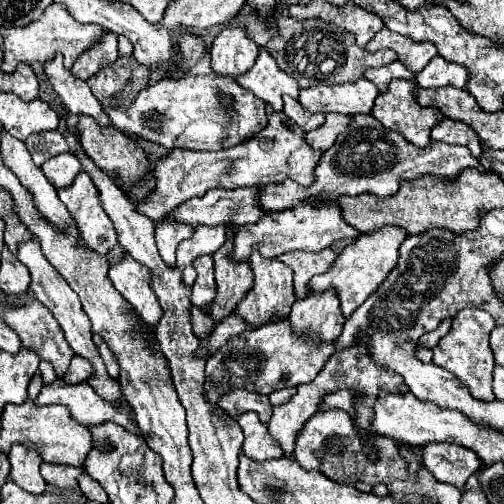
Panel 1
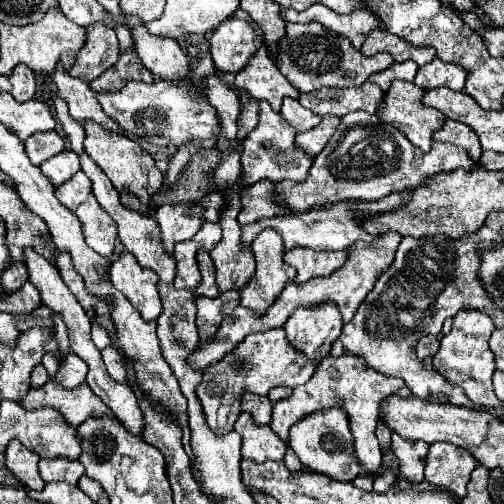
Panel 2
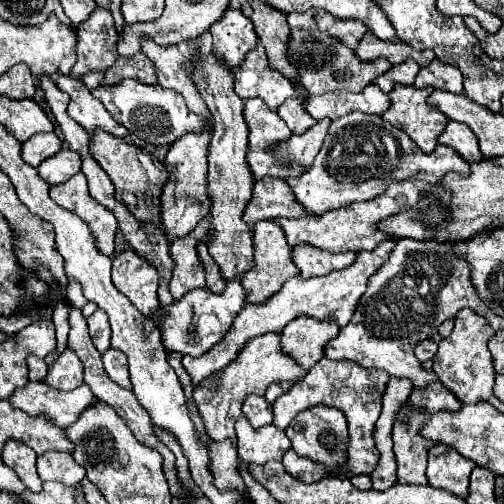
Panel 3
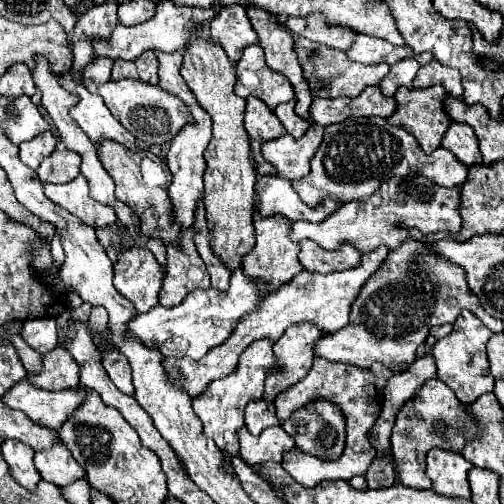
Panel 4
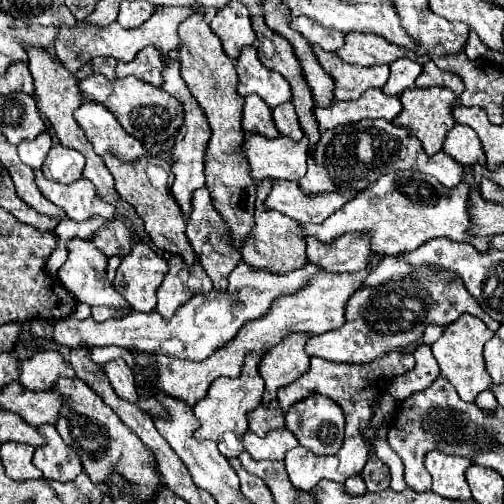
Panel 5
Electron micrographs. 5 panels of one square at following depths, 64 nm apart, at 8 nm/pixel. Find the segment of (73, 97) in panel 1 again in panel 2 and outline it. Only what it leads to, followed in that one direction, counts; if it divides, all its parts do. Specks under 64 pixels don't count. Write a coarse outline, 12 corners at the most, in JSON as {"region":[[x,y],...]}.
{"region":[[58,64],[50,76],[72,118],[118,132],[88,82]]}

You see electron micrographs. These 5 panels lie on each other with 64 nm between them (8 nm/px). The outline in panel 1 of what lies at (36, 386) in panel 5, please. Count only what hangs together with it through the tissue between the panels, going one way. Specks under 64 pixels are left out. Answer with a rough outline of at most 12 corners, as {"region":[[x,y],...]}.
{"region":[[74,356],[64,380],[78,384],[92,378],[92,364]]}

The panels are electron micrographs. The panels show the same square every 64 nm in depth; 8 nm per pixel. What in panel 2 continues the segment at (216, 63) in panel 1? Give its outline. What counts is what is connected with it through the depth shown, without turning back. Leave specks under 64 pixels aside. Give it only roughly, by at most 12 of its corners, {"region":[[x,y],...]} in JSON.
{"region":[[236,16],[214,28],[214,68],[236,74],[258,46],[252,26]]}

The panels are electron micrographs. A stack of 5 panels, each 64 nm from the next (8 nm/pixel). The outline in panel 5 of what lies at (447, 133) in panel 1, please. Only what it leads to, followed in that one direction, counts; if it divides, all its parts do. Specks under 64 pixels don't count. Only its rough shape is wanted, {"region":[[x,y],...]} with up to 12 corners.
{"region":[[456,124],[444,140],[462,166],[486,164],[476,132]]}

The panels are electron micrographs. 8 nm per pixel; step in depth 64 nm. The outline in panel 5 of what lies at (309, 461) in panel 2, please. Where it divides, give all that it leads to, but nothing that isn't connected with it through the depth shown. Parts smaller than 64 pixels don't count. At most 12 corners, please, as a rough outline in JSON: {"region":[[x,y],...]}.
{"region":[[310,396],[288,410],[300,446],[332,456],[344,442],[344,412]]}

